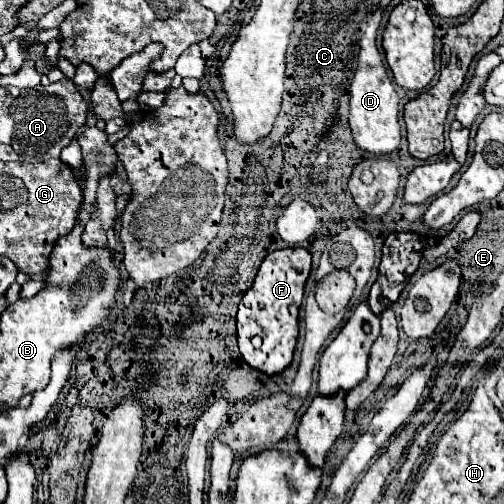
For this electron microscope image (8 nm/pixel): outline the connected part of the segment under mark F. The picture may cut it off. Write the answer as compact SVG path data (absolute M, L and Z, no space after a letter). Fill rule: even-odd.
M286 247L266 255L248 293L238 307L238 345L244 361L268 375L284 371L298 339L298 311L304 295L304 285L310 273L310 251L304 247ZM260 339L260 343L256 343Z

